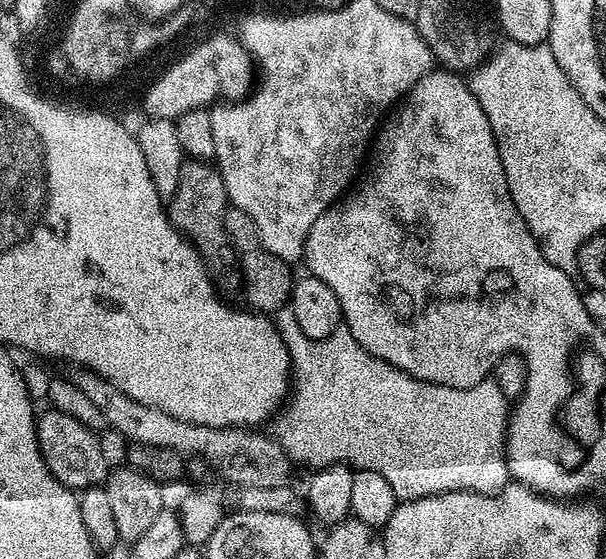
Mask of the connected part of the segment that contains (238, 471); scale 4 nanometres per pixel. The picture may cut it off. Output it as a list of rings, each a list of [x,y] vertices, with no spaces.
[[[72,368],[69,376],[73,383],[77,383],[77,387],[81,387],[81,392],[101,410],[101,415],[105,415],[107,429],[116,429],[124,437],[124,442],[169,447],[184,455],[192,453],[195,457],[204,457],[225,480],[232,481],[232,486],[235,487],[281,487],[292,480],[293,463],[274,436],[267,434],[266,437],[259,433],[263,431],[256,431],[251,427],[216,427],[177,419],[157,407],[137,403],[137,399],[125,395],[120,389],[113,387],[113,383],[98,377],[90,369]]]

